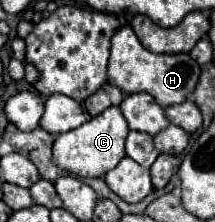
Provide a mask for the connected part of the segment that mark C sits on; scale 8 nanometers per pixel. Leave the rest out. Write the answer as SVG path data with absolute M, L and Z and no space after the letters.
M117 106L107 108L99 116L87 120L83 126L63 132L53 142L53 162L61 166L63 170L69 170L77 176L105 176L111 168L119 164L121 158L125 158L125 138L129 134L129 126Z

